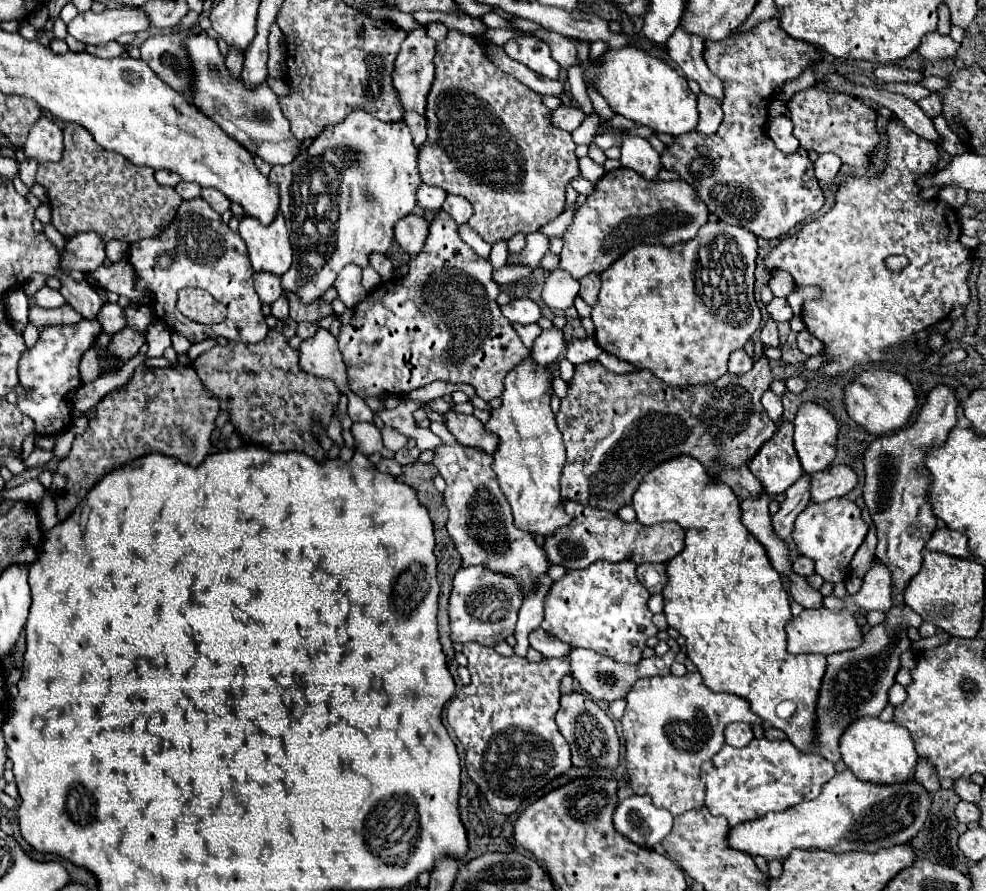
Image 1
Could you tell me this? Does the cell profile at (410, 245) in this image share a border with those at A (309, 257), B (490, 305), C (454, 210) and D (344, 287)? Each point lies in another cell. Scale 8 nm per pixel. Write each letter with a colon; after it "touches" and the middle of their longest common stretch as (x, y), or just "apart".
A: touches (394, 226)
B: touches (424, 242)
C: apart
D: apart

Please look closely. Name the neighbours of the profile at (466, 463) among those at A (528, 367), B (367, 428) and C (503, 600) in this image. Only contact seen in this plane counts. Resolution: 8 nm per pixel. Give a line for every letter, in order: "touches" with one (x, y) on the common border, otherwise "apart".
A: touches (506, 500)
B: apart
C: touches (499, 571)

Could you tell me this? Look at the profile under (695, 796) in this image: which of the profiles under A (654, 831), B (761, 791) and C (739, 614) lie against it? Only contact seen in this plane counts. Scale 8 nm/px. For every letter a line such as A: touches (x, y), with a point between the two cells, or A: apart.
A: touches (656, 805)
B: touches (702, 778)
C: touches (733, 694)

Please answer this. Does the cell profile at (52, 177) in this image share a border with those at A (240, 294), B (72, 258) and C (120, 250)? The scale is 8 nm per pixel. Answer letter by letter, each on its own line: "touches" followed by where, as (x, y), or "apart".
A: touches (163, 229)
B: touches (89, 231)
C: touches (119, 239)

